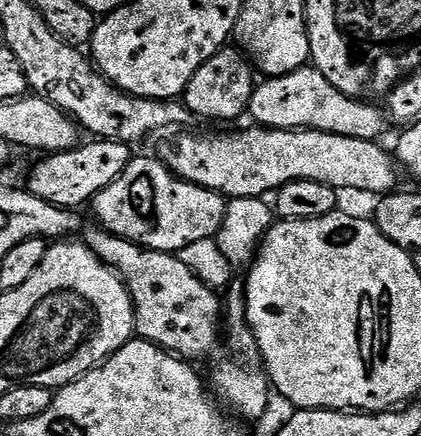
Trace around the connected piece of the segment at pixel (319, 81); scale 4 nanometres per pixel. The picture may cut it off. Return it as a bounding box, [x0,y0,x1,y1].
[247,66,385,140]

